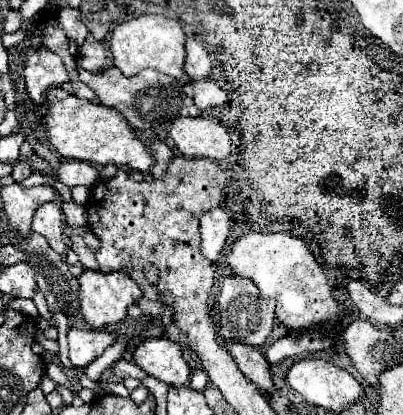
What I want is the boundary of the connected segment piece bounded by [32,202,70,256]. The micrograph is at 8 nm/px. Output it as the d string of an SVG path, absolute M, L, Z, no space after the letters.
M48 202L42 204L36 214L34 214L34 222L32 222L32 230L42 234L48 244L62 256L66 256L66 252L70 250L64 240L62 240L62 228L64 228L64 212L60 208L58 202Z

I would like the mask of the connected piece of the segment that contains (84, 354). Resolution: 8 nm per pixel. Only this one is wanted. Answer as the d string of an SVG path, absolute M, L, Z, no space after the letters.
M70 328L68 332L68 358L76 368L86 368L102 352L114 344L114 336L104 330L78 330Z

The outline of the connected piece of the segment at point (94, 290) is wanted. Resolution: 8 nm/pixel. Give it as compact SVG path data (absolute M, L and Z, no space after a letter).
M88 272L78 278L80 282L80 306L82 306L82 316L92 328L106 328L110 324L116 324L128 316L128 308L136 304L142 298L140 286L124 272Z

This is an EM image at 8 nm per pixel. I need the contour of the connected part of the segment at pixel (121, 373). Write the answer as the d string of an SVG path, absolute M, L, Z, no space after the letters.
M120 360L120 362L116 362L114 366L112 366L112 370L114 370L114 374L118 376L118 378L136 378L136 380L144 380L148 374L142 370L142 368L138 368L134 362L126 362L126 360Z

